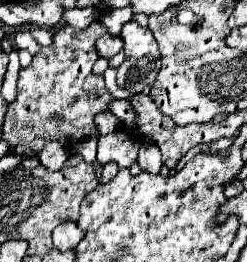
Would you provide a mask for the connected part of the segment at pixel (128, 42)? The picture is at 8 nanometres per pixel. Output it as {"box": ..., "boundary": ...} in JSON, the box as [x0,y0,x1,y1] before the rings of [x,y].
{"box":[118,20,160,92],"boundary":[[[134,20],[126,22],[122,32],[124,62],[118,66],[118,86],[130,92],[142,92],[158,74],[160,54],[154,36],[148,28],[138,26]]]}

